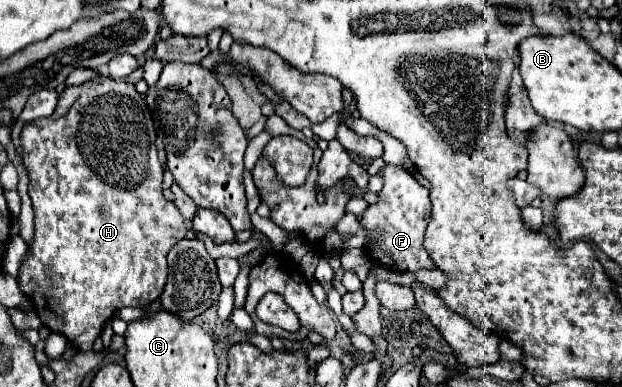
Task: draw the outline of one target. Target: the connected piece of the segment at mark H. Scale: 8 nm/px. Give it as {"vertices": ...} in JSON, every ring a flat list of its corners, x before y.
{"vertices":[[99,76,91,82,85,82,81,86,71,86,65,88,63,94,59,96,57,108,49,118,37,118,31,122,23,124,21,130,21,148,23,148,23,164,27,166,29,172,29,196,33,202,33,212,35,212,35,234,33,240,29,242,27,254,19,266,19,288,21,292,33,302,35,314,41,318,43,326,47,326,51,332,63,334,71,346,79,352,87,352,93,348,95,338,101,334,105,324,113,320,111,316,119,312,123,306,145,306,157,300,165,288,167,282,167,262,165,256,167,252,177,244,177,240,185,238,187,228,185,228,185,218,181,216,179,208,165,200,163,196,163,166,157,158,157,146,155,146,155,128,151,120,151,112,145,104,145,98,135,90,133,84,127,84,123,80,113,80,107,76]]}

